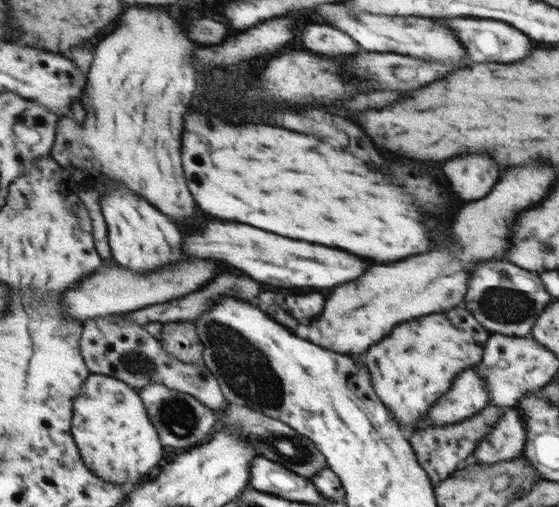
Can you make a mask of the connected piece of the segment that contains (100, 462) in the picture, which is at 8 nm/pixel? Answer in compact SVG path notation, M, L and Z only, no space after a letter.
M94 374L83 384L83 390L75 400L75 415L72 423L72 434L83 453L83 459L96 475L112 483L136 483L146 475L154 475L166 462L159 429L152 423L151 415L138 389L126 384L118 377Z

